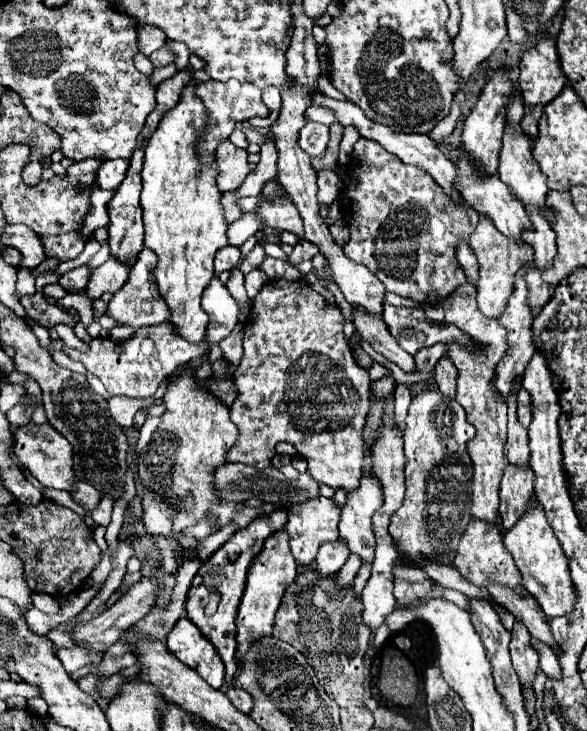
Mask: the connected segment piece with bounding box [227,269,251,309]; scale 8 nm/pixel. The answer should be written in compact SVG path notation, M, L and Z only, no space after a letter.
M231 269L231 279L229 279L229 283L227 283L227 289L229 289L229 293L233 295L233 299L239 303L239 305L243 305L243 307L251 307L251 301L249 301L249 297L247 297L247 293L245 293L245 287L243 287L243 273L241 271L237 271L237 269Z

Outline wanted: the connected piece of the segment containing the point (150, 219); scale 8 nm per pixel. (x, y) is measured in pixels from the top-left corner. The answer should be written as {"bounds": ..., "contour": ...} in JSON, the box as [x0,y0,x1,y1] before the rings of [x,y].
{"bounds":[141,81,227,343],"contour":[[[195,81],[183,89],[181,101],[165,113],[159,129],[145,149],[141,209],[145,223],[145,247],[157,255],[155,281],[171,311],[167,323],[189,343],[205,341],[209,315],[201,307],[201,293],[213,277],[215,253],[227,245],[227,223],[217,189],[217,165],[201,165],[195,155],[195,141],[205,131],[207,115],[195,95]]]}

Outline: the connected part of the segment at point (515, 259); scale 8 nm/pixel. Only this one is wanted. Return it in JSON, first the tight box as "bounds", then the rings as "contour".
{"bounds":[469,219,533,319],"contour":[[[489,219],[479,221],[475,233],[469,237],[469,247],[473,249],[473,253],[477,255],[479,261],[479,283],[477,283],[477,303],[479,303],[479,311],[485,317],[491,319],[499,319],[507,307],[509,295],[513,293],[513,285],[515,285],[515,275],[517,271],[529,263],[533,265],[533,249],[527,249],[519,237],[505,237],[501,235],[493,223]]]}

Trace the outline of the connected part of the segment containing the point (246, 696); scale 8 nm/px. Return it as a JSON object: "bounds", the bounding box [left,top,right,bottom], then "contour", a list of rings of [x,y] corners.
{"bounds":[227,687,253,715],"contour":[[[231,687],[227,691],[227,696],[238,710],[247,715],[250,714],[253,708],[253,699],[247,691]]]}

